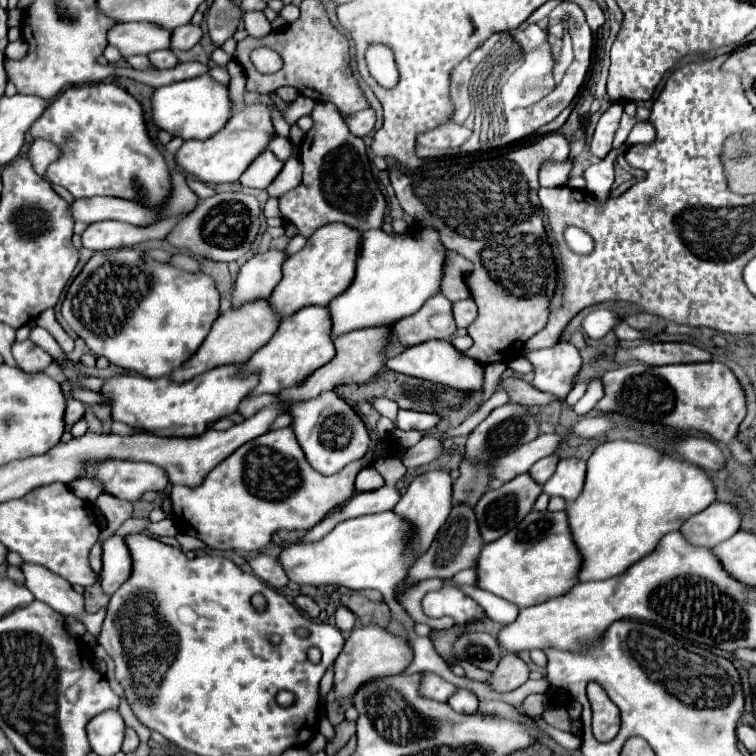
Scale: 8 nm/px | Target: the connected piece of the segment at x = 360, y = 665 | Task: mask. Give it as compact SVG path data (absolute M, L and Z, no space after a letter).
M375 624L355 628L347 638L341 654L335 660L335 690L339 698L345 698L345 696L351 698L351 694L361 684L365 684L365 680L371 680L373 676L401 674L411 662L413 662L413 648L405 638L395 636L387 628L375 626Z

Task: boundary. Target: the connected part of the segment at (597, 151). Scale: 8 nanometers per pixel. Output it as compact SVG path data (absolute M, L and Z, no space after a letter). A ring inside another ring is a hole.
M612 104L607 112L603 112L603 116L599 118L593 142L591 142L591 152L597 158L605 158L611 152L611 144L613 144L613 136L619 128L619 118L623 114L623 108Z

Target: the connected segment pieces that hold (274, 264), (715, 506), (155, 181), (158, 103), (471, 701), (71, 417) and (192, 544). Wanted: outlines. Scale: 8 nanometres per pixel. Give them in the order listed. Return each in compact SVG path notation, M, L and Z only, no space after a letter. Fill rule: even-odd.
M267 250L249 258L235 280L233 288L233 306L249 302L253 298L269 298L273 288L283 278L281 266L287 260L283 250Z
M713 502L709 508L691 516L683 526L683 536L697 546L715 548L719 542L731 538L741 528L743 514L735 504Z
M99 82L63 90L29 132L33 140L43 138L63 150L63 156L47 168L45 178L67 188L75 198L115 196L159 208L171 196L169 166L149 138L143 106L115 84Z
M209 74L161 86L155 90L151 100L153 100L153 122L161 130L171 132L173 136L181 136L183 140L211 138L229 122L233 112L233 102L229 98L227 84L215 82Z
M459 688L457 694L451 696L449 706L451 706L455 712L459 712L459 714L475 714L479 702L477 702L477 696L475 696L473 692Z
M69 400L69 402L67 402L67 410L65 410L65 422L67 422L67 426L75 424L75 422L83 416L83 412L85 412L83 402L79 402L79 400Z
M177 534L175 536L177 540L179 540L179 544L181 544L181 548L185 548L185 550L195 550L195 548L205 548L205 544L201 542L201 540L197 540L197 538L193 538L193 536L187 536L187 534Z

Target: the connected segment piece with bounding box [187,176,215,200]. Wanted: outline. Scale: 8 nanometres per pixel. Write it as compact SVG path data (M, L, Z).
M187 176L187 184L189 184L189 188L199 196L199 200L209 198L209 196L213 196L213 194L215 194L215 190L213 190L211 186L207 186L205 182L195 180L195 178L191 178L191 176Z

